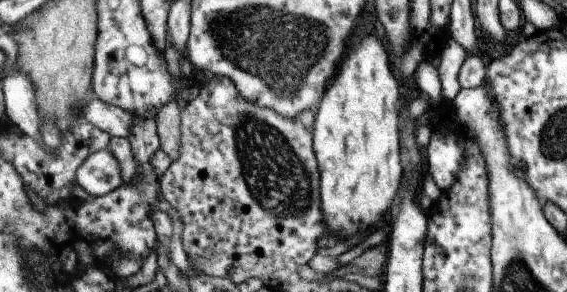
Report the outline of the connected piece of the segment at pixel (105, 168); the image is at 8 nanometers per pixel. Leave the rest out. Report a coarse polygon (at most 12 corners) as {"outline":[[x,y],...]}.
{"outline":[[110,150],[92,154],[76,182],[104,196],[123,183],[123,168]]}

